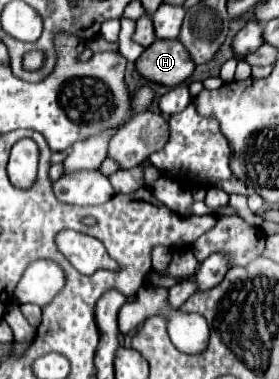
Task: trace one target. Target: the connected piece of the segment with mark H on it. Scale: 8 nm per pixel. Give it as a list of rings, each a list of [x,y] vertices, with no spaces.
[[[179,39],[155,41],[143,51],[135,65],[145,79],[169,87],[183,83],[195,69],[189,51],[185,51],[185,45],[181,45]]]

